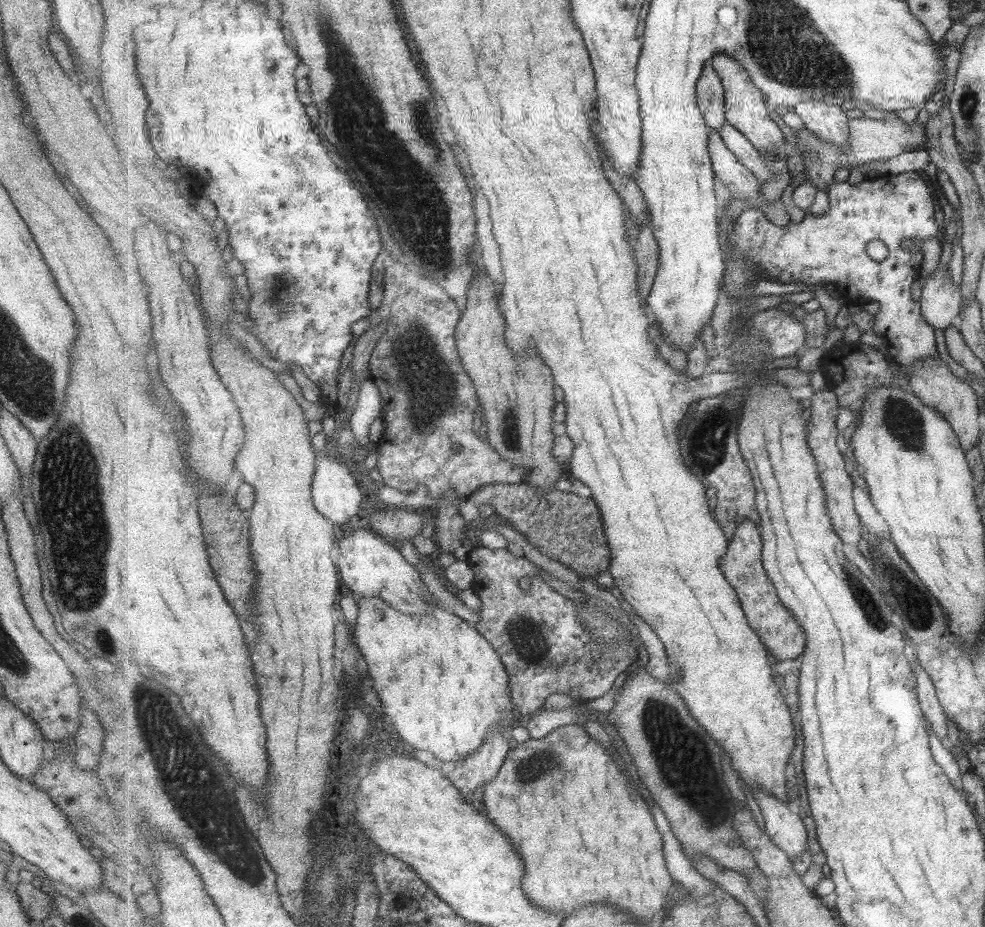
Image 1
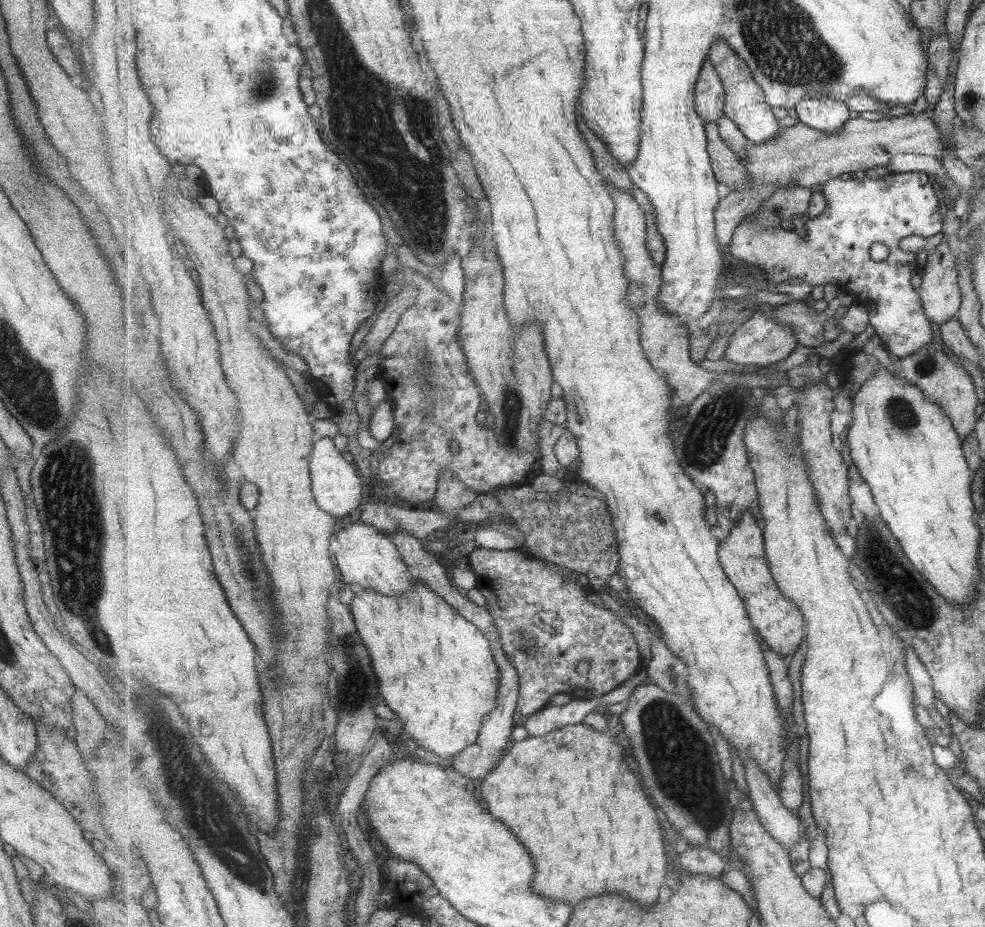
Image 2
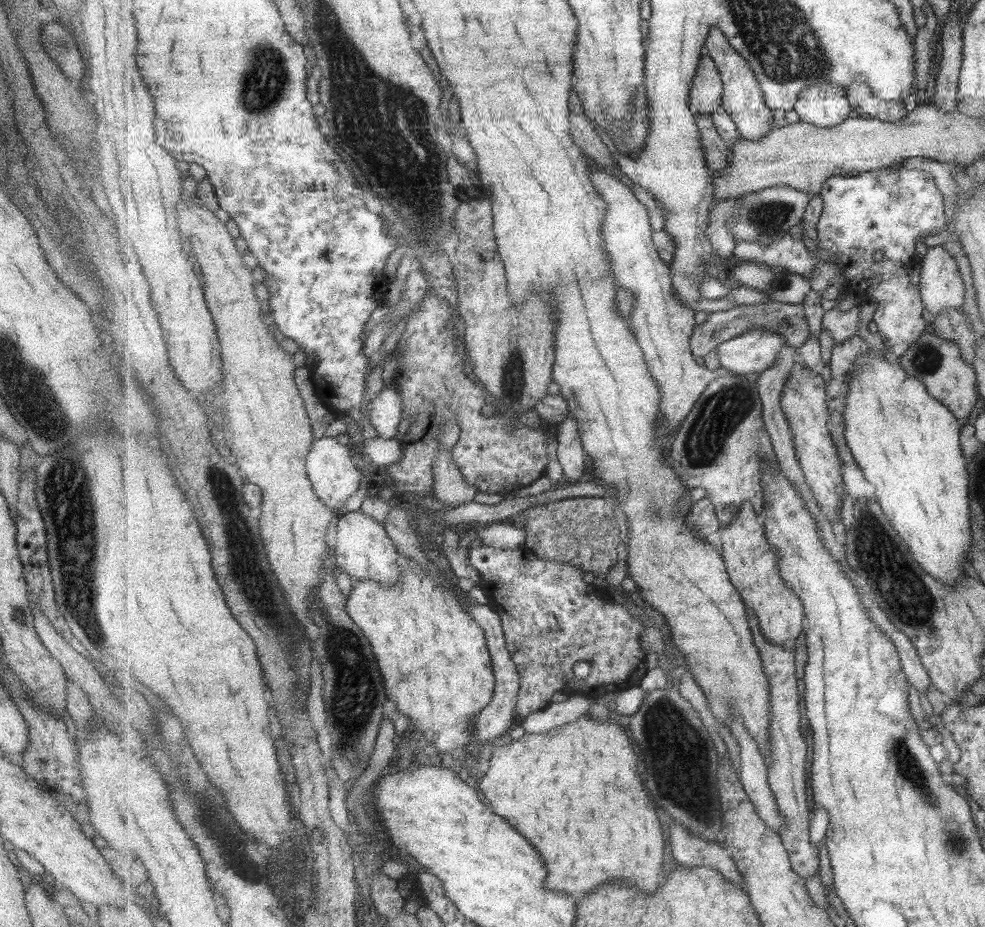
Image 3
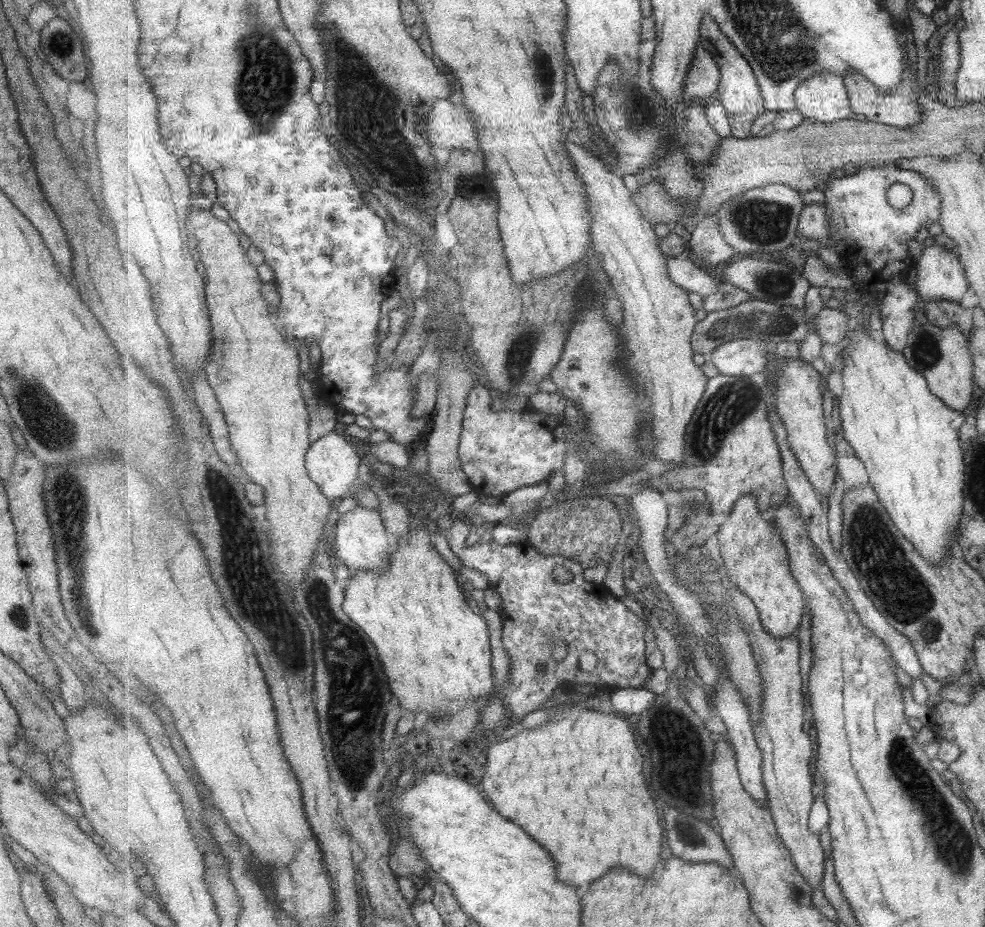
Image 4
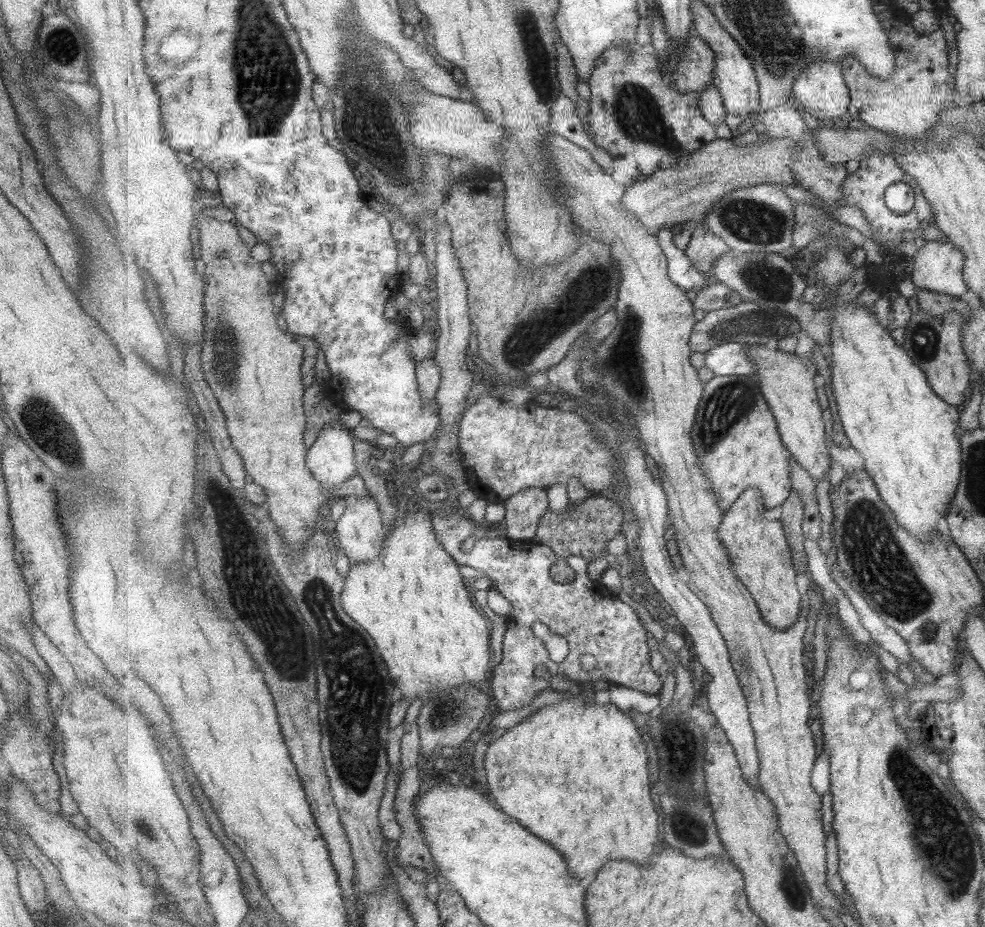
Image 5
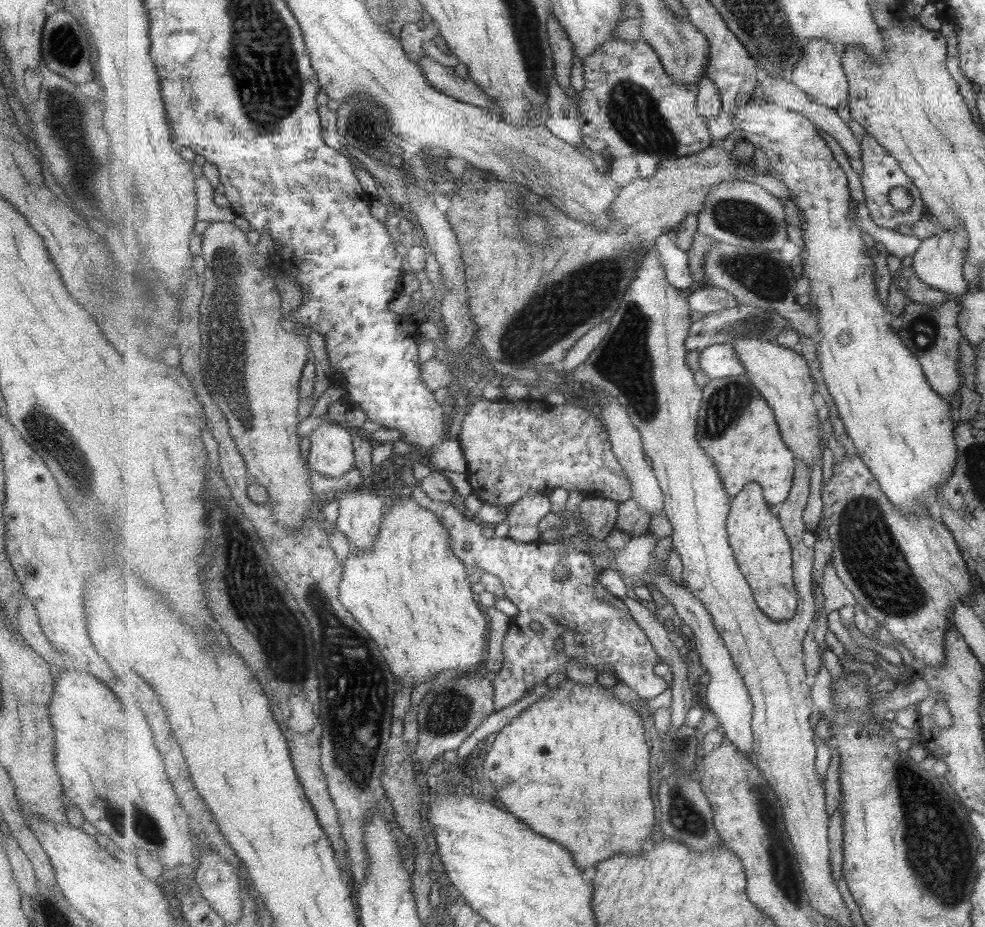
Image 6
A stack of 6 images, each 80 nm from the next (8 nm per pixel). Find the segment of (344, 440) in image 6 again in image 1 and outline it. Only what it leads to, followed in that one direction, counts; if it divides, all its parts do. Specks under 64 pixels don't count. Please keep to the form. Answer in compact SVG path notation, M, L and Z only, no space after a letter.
M322 431L313 438L313 442L315 442L315 452L318 456L312 492L315 506L325 518L334 522L335 526L343 526L359 514L363 504L364 485L358 482L353 465L341 462L331 454L329 441Z

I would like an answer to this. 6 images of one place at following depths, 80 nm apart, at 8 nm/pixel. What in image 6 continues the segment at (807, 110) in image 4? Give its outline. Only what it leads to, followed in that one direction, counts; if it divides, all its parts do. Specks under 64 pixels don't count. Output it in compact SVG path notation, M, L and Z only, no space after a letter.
M812 38L804 48L804 55L791 74L791 82L809 94L809 99L831 109L843 107L850 101L850 83L842 63L841 50L827 38Z

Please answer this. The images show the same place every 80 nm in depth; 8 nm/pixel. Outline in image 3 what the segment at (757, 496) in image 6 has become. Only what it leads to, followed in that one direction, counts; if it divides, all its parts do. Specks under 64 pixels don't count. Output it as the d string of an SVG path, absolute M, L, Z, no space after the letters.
M744 502L739 516L722 528L722 558L730 574L730 583L741 592L748 608L755 610L763 634L777 646L788 647L801 636L806 607L797 594L783 581L779 571L779 555L768 541L766 527L759 524L752 502Z

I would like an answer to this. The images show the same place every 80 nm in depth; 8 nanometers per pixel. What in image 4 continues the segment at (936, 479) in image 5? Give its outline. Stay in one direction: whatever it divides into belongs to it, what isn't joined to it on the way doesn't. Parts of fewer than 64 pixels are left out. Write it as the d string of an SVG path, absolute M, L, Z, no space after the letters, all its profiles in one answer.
M858 318L854 324L853 331L848 334L850 347L840 350L846 361L842 373L843 393L839 398L845 439L867 467L870 484L898 529L914 543L915 549L927 563L937 567L943 556L950 552L949 540L958 534L963 514L961 488L964 458L957 440L957 428L965 416L961 416L961 412L953 412L946 403L939 402L937 396L931 394L927 379L907 362L903 353L893 350L879 333L869 328L863 329Z

